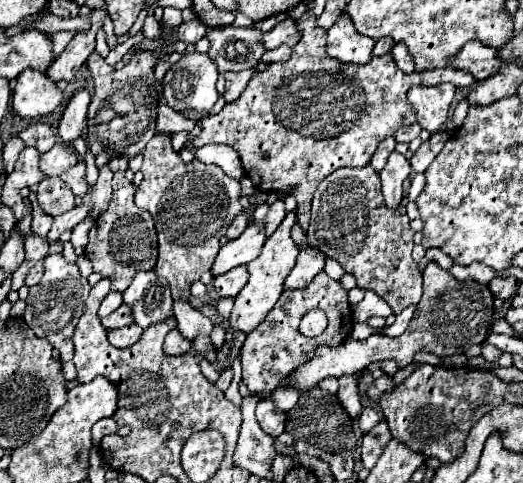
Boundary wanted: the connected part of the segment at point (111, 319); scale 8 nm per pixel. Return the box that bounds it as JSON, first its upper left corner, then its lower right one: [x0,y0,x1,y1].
[102,305,134,331]

